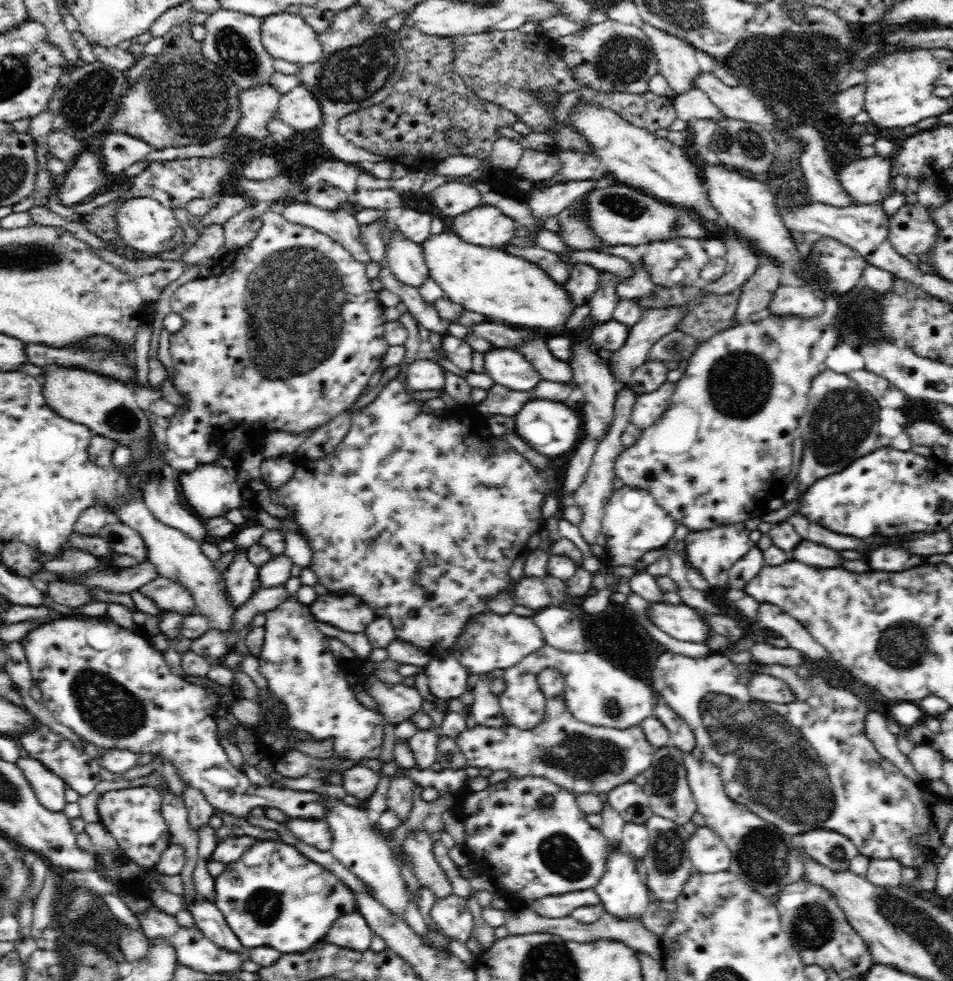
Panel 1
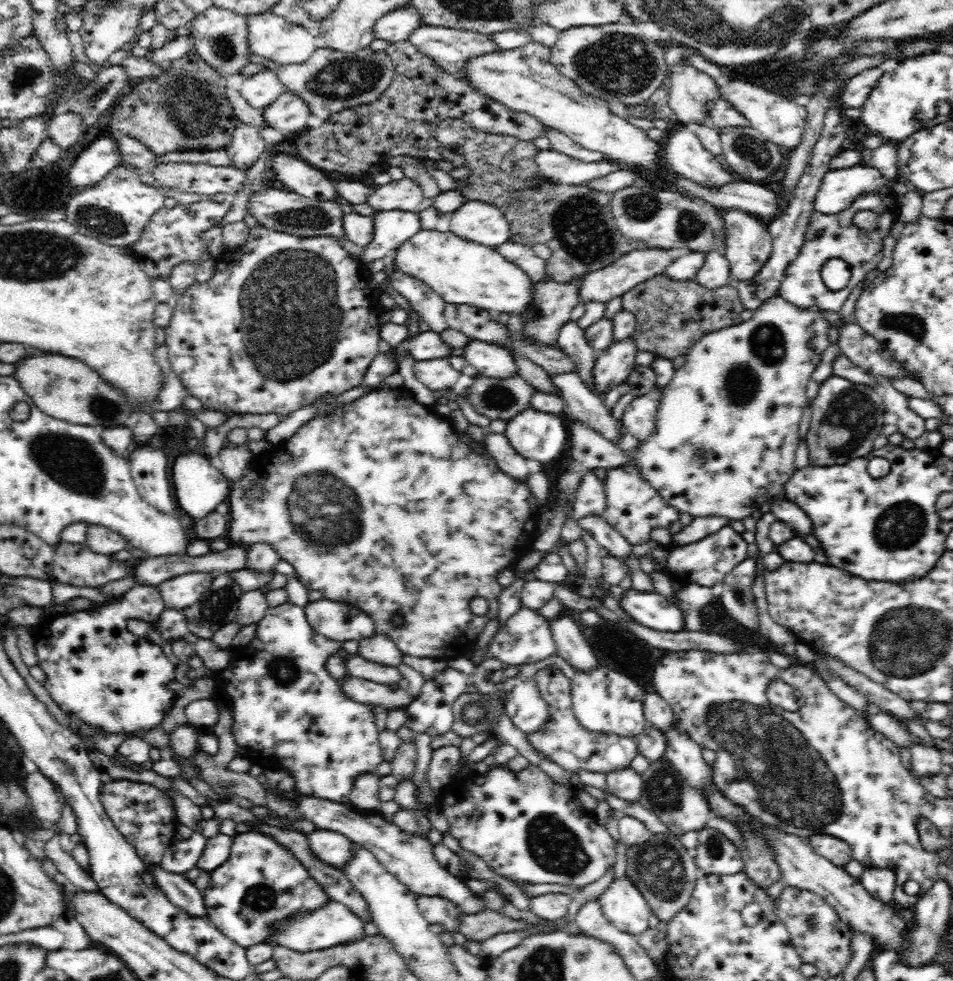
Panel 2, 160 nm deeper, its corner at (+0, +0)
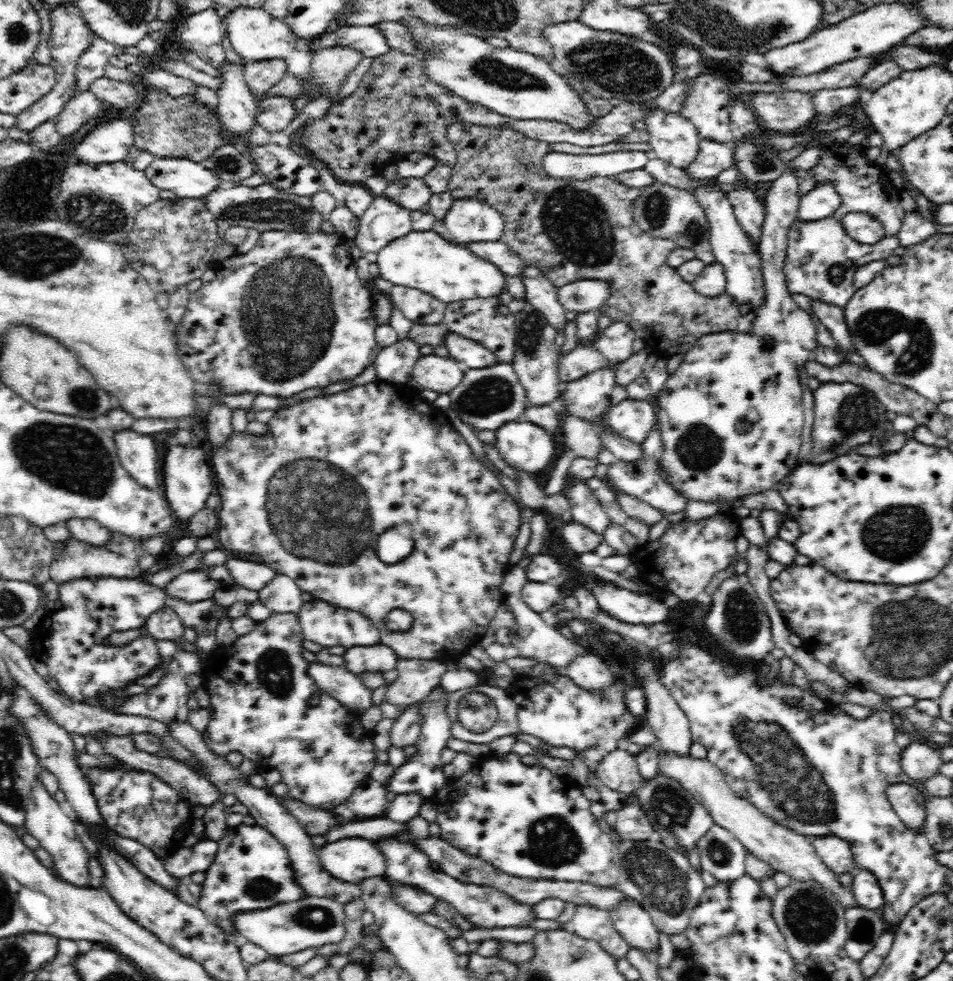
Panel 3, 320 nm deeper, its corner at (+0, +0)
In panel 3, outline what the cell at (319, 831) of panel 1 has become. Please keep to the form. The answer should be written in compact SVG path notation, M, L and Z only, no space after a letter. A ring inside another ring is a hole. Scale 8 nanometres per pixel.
M350 837L316 849L323 867L340 880L359 885L364 879L386 876L386 857L375 841Z

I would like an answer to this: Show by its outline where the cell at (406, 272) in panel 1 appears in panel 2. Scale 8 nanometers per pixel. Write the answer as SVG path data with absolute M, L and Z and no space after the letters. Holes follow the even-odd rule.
M397 272L391 279L390 288L407 300L409 308L419 320L428 324L430 331L440 333L449 328L443 313L447 302L426 283Z

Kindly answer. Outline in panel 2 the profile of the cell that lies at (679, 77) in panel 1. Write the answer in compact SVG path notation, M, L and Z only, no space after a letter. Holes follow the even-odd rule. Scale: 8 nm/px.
M677 62L671 69L668 106L673 110L671 121L684 124L710 124L710 107L722 98L720 87L711 76L692 65Z

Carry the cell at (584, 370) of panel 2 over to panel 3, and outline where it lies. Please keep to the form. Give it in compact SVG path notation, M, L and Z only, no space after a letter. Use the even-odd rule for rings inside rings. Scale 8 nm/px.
M528 267L519 275L524 286L524 301L530 303L542 318L556 330L570 330L566 323L566 310L558 302L556 287L548 279L544 272L538 268Z

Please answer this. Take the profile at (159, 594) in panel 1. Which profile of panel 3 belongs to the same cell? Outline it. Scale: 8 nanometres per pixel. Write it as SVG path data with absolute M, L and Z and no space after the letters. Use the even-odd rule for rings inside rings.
M198 568L195 571L179 574L164 589L172 598L197 603L212 599L221 586L221 582L210 578L206 571Z

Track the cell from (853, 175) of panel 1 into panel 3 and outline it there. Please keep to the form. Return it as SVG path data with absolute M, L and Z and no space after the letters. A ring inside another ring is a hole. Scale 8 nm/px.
M830 183L818 185L800 197L798 223L829 218L840 206L841 197L836 193L834 185Z

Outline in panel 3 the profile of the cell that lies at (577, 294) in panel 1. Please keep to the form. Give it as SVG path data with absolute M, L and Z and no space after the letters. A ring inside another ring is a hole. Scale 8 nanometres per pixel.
M526 303L519 312L515 312L515 319L515 347L510 364L524 387L526 407L549 405L561 394L559 386L562 380L558 370L560 354L555 344L557 330L546 322L542 314L539 314L530 303Z

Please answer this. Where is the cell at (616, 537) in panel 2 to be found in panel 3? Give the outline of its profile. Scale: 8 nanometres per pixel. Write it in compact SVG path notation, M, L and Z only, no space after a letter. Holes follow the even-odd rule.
M567 474L561 492L568 499L572 519L602 535L602 530L611 522L588 482Z

